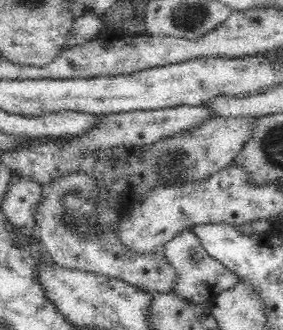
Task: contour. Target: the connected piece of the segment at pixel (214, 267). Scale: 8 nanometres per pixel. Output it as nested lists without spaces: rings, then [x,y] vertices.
[[[191,228],[180,231],[173,239],[163,245],[165,257],[177,270],[179,279],[172,289],[175,295],[180,295],[193,304],[203,304],[209,299],[215,299],[219,293],[239,283],[240,277],[225,267],[218,259],[213,259],[202,246],[197,232]]]

